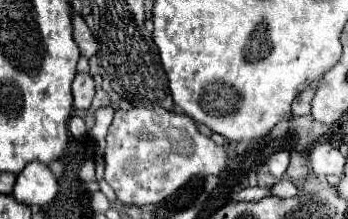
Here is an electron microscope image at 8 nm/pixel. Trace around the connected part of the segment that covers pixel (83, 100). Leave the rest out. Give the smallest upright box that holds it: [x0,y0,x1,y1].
[71,73,95,109]

